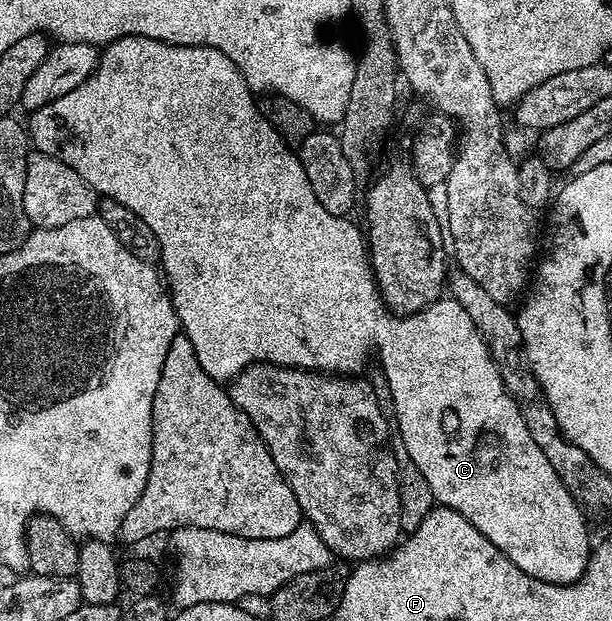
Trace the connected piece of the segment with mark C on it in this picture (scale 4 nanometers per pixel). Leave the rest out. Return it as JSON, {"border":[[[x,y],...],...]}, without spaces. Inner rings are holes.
{"border":[[[122,37],[111,42],[110,45],[100,52],[97,67],[89,75],[89,79],[85,79],[85,83],[81,83],[81,87],[73,87],[73,91],[69,91],[69,95],[61,95],[61,99],[53,99],[53,103],[34,110],[30,117],[29,141],[38,152],[49,155],[53,159],[73,167],[73,171],[77,171],[77,175],[81,175],[81,179],[85,179],[85,183],[89,183],[100,198],[117,199],[117,203],[122,203],[124,207],[129,207],[129,211],[134,211],[136,215],[141,215],[141,219],[145,219],[145,223],[149,223],[149,227],[153,227],[153,235],[157,235],[157,243],[161,247],[161,273],[169,286],[175,314],[179,317],[181,331],[189,339],[189,343],[193,343],[193,351],[197,351],[197,363],[201,363],[205,375],[209,375],[214,381],[220,383],[230,383],[245,367],[260,363],[265,365],[288,365],[290,369],[309,369],[324,375],[359,375],[362,374],[359,372],[362,371],[363,364],[370,359],[372,349],[379,356],[379,365],[383,368],[380,369],[381,375],[387,381],[387,386],[391,392],[389,404],[395,408],[393,421],[394,424],[395,421],[399,424],[398,440],[405,443],[405,448],[409,450],[409,459],[413,459],[413,463],[417,463],[421,475],[425,475],[436,502],[440,506],[457,511],[457,515],[469,519],[469,523],[473,523],[473,527],[477,527],[477,531],[481,531],[481,535],[485,535],[485,539],[489,539],[489,543],[493,543],[493,547],[501,550],[513,564],[521,567],[521,571],[525,575],[529,575],[533,579],[541,579],[545,583],[553,583],[554,585],[572,585],[574,581],[579,581],[583,578],[583,573],[587,570],[587,563],[590,561],[593,552],[593,540],[591,541],[590,535],[587,534],[586,519],[588,520],[588,518],[585,516],[579,502],[573,499],[573,495],[565,487],[565,483],[561,483],[561,475],[557,475],[557,471],[553,471],[549,459],[545,459],[545,454],[542,453],[541,447],[537,447],[537,443],[533,443],[533,439],[529,435],[529,427],[525,427],[525,419],[521,419],[521,411],[517,411],[517,403],[513,403],[513,399],[505,391],[505,383],[501,379],[498,367],[495,366],[495,360],[491,357],[490,351],[487,350],[483,336],[473,327],[473,319],[469,319],[469,311],[465,311],[465,307],[461,307],[461,303],[457,303],[453,299],[434,301],[429,307],[425,307],[419,313],[414,313],[408,317],[397,317],[388,309],[387,304],[383,302],[383,296],[379,293],[379,286],[375,284],[375,272],[371,269],[371,259],[364,230],[360,226],[358,229],[351,222],[351,219],[347,217],[329,215],[329,211],[325,211],[325,207],[321,207],[321,203],[317,203],[317,195],[313,195],[313,187],[309,187],[309,179],[305,175],[305,167],[301,167],[298,152],[292,146],[284,143],[281,135],[277,135],[275,128],[263,116],[263,110],[256,94],[245,83],[245,79],[239,73],[239,68],[233,63],[233,59],[229,59],[229,55],[204,45],[170,45],[164,41],[149,39],[148,37]]]}

